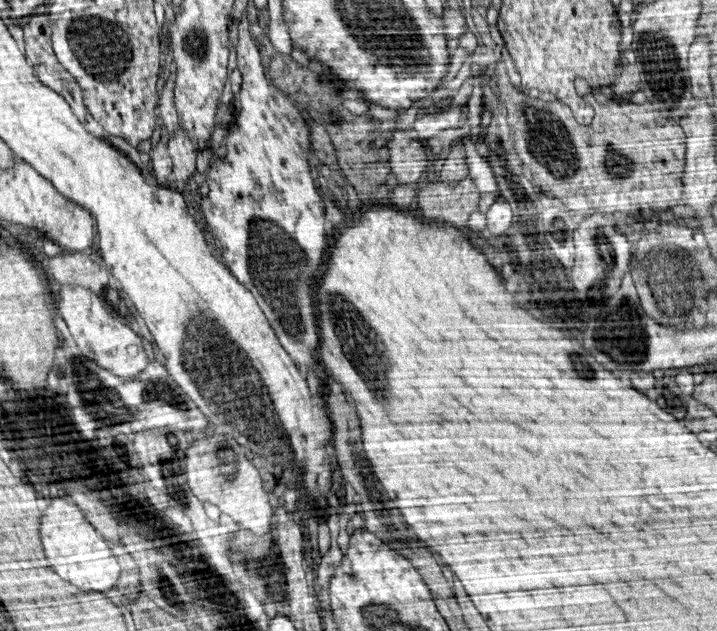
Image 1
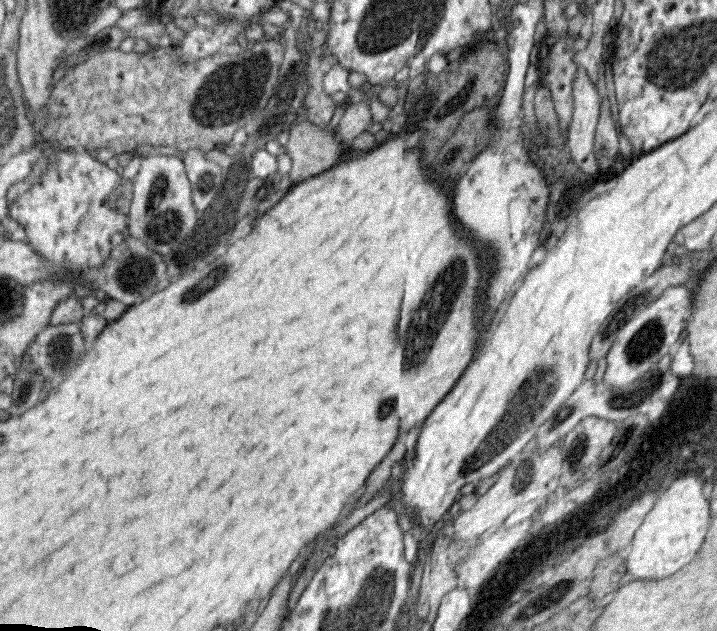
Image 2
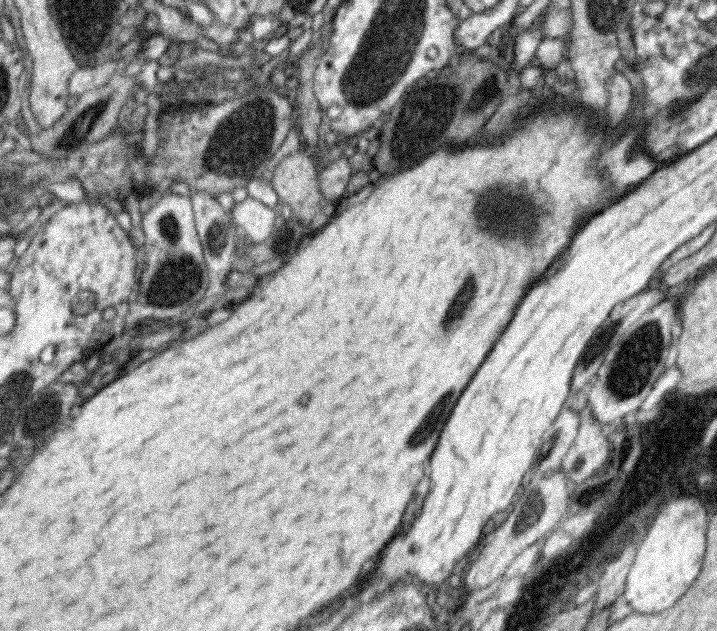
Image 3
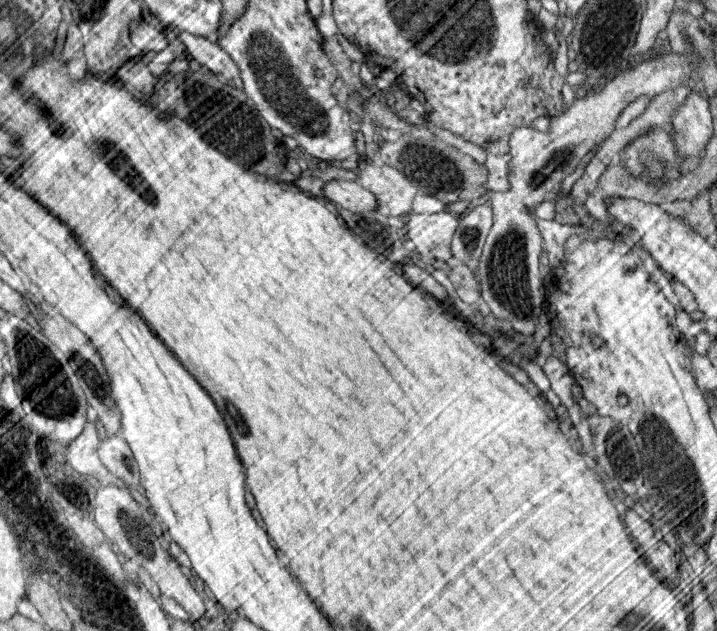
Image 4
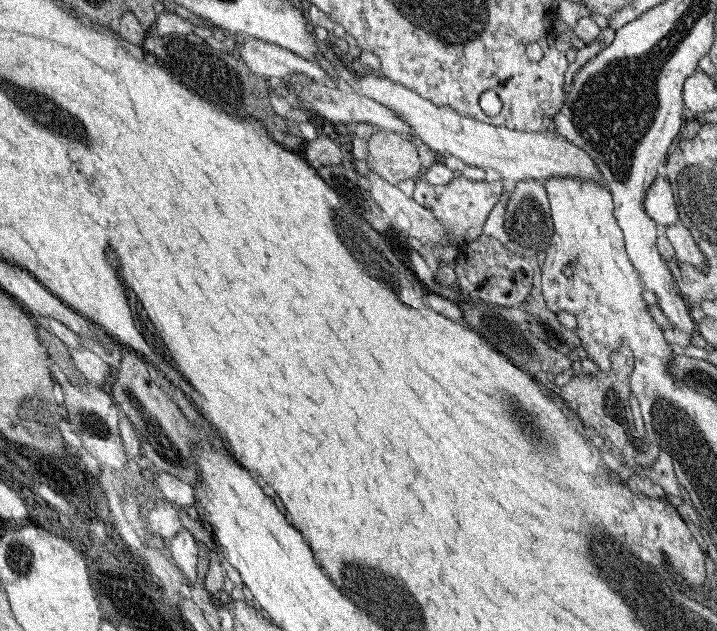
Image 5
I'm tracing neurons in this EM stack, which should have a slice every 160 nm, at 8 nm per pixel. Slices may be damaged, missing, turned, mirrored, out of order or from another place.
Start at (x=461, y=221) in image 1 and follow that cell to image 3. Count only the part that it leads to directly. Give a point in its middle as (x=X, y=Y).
(x=295, y=180)

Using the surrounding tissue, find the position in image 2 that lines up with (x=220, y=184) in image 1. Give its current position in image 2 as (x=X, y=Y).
(x=546, y=181)

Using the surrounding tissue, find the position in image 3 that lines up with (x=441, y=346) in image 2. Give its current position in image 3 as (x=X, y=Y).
(x=453, y=355)

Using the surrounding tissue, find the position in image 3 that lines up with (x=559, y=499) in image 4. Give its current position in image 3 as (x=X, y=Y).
(x=84, y=468)

